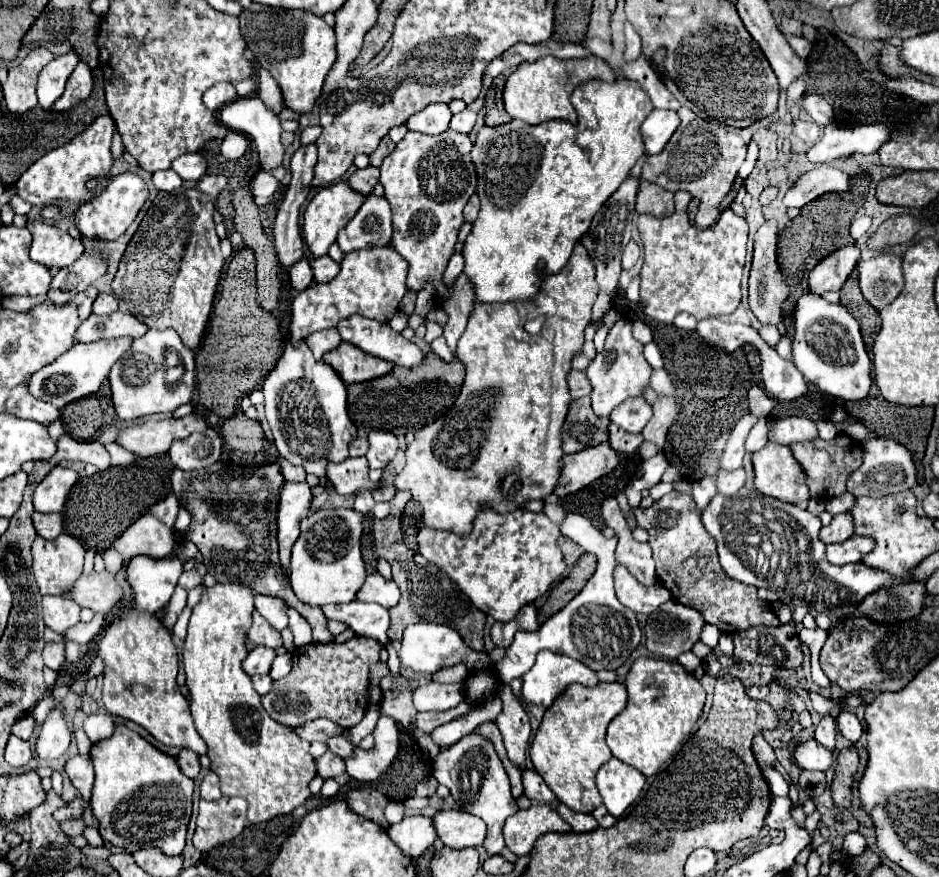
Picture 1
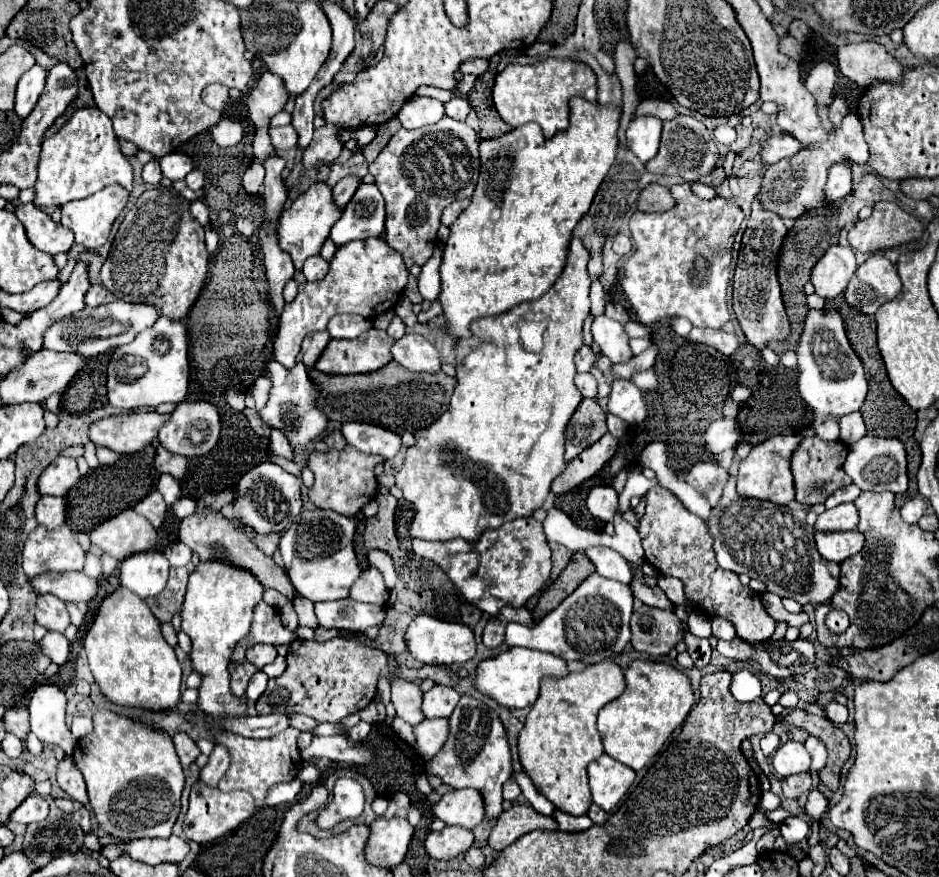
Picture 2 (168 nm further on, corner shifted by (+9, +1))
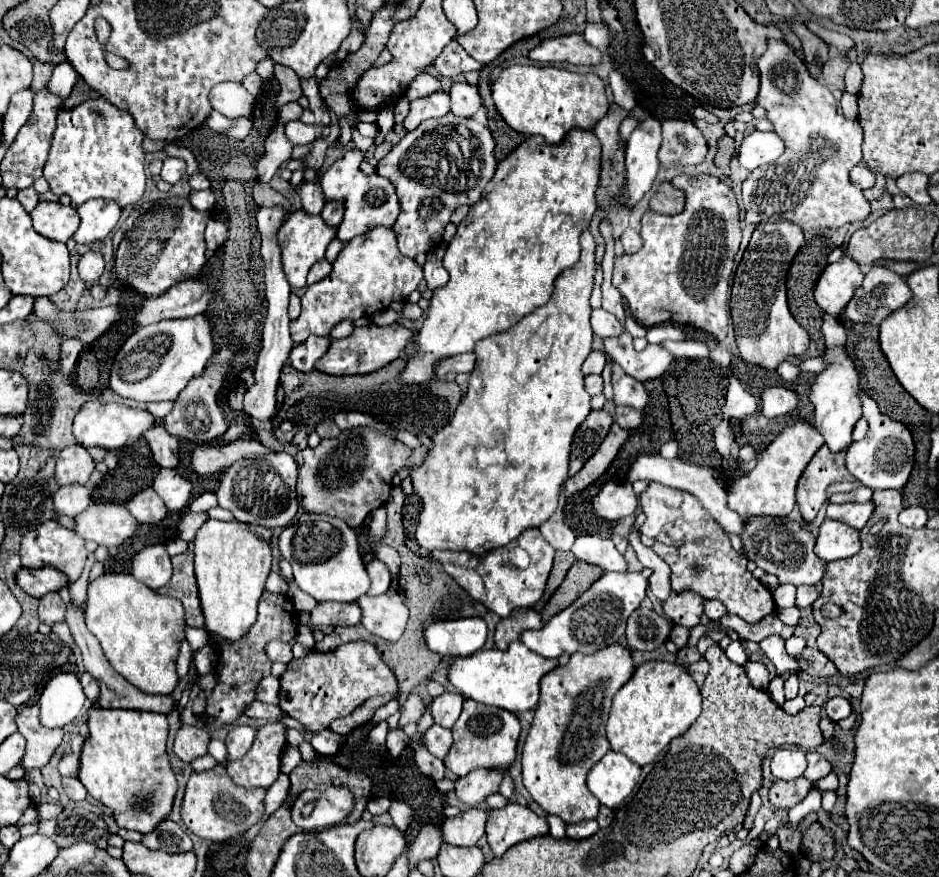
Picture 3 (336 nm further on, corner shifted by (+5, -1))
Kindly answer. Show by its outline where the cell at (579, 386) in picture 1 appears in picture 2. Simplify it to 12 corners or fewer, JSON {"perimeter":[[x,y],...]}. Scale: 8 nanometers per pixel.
{"perimeter":[[576,373],[574,383],[582,397],[596,397],[596,379]]}

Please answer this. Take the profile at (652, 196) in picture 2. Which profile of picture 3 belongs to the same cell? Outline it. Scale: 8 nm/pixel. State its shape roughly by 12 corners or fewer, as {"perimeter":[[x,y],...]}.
{"perimeter":[[662,183],[650,209],[676,215],[684,209],[686,195],[672,183]]}

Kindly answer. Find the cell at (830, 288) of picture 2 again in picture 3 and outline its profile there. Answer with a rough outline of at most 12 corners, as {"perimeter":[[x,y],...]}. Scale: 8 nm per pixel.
{"perimeter":[[844,254],[814,291],[818,307],[838,317],[862,285],[860,267]]}

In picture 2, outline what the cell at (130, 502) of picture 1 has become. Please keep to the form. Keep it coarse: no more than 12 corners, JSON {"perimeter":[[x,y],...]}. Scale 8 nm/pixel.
{"perimeter":[[156,447],[80,477],[66,523],[90,533],[156,491]]}

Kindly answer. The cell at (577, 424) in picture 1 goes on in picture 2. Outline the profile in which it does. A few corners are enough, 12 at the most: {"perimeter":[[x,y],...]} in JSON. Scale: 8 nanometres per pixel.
{"perimeter":[[582,399],[566,425],[566,461],[606,433],[606,411]]}

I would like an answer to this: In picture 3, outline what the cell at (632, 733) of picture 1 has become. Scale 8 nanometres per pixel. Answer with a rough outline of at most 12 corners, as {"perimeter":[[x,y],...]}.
{"perimeter":[[676,663],[640,665],[616,693],[612,751],[644,767],[700,713]]}

